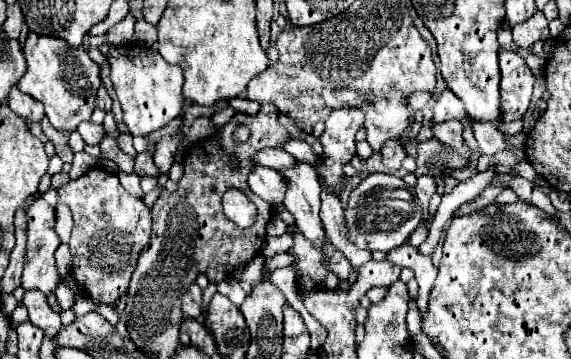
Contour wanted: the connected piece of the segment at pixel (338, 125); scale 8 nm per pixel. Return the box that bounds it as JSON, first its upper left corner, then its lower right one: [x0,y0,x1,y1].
[318,107,364,193]

